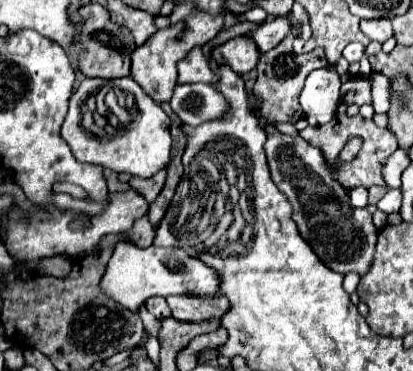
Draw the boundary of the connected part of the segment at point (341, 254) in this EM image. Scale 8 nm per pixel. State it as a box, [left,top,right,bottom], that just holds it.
[265,132,379,276]

